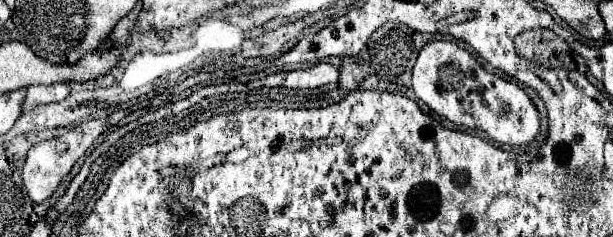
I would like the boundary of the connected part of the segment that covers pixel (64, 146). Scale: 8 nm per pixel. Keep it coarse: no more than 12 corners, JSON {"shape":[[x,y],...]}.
{"shape":[[88,121],[28,151],[22,181],[48,201],[106,127]]}

